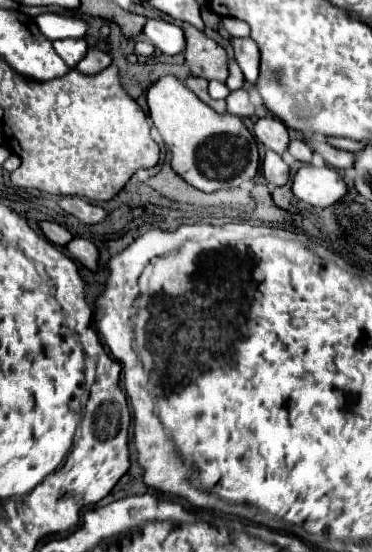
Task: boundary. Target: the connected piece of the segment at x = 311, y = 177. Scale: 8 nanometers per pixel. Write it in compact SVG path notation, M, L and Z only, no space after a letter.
M305 165L295 173L293 193L309 205L329 207L347 193L347 185L333 167Z

